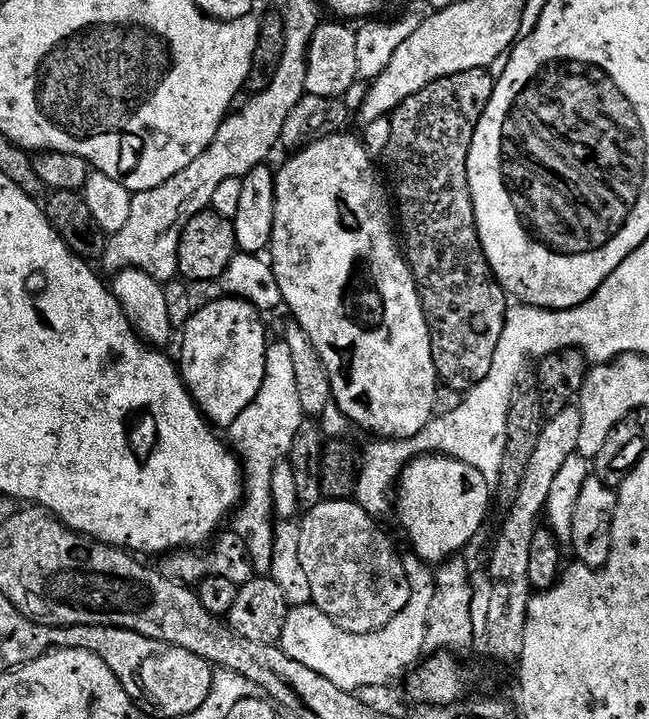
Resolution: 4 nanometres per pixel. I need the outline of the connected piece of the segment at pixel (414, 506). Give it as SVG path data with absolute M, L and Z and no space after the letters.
M429 454L417 456L403 468L398 477L398 492L400 488L400 501L395 501L394 512L400 515L400 524L412 543L411 551L419 556L429 566L439 565L449 557L455 557L463 553L463 548L475 538L488 516L488 503L491 505L494 500L493 489L474 470L474 466L466 466L466 462L455 460L453 456L438 456Z

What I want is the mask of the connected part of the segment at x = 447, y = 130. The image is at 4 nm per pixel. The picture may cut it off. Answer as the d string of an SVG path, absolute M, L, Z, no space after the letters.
M486 68L466 70L462 74L454 74L430 82L422 90L418 90L418 94L406 98L397 106L396 111L391 113L390 142L382 153L382 160L388 163L388 172L392 175L393 189L391 188L391 191L394 193L394 208L398 213L398 232L402 237L402 252L408 261L409 270L412 271L412 277L416 283L416 293L420 295L420 305L428 323L428 332L432 336L432 357L436 367L436 379L443 387L453 388L455 392L461 394L467 393L469 388L473 388L475 384L482 382L482 378L486 378L486 374L490 374L490 366L494 362L494 354L498 350L498 338L502 338L502 326L506 322L506 314L510 307L509 297L504 289L494 282L492 269L488 267L488 259L482 250L480 231L476 229L472 191L468 185L468 155L470 154L472 139L476 133L478 122L490 102L492 92L496 89L496 80L494 76L491 76L492 74Z

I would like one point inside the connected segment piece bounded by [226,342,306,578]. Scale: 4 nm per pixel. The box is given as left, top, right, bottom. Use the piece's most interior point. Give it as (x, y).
(264, 432)

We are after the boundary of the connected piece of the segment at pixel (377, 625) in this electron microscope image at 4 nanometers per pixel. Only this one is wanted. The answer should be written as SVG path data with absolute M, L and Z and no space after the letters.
M352 498L346 500L324 500L319 504L315 504L312 508L307 509L307 511L303 513L303 516L304 521L299 521L298 524L300 529L300 537L298 538L298 558L302 562L302 570L306 574L307 582L310 584L311 603L315 604L322 614L328 615L334 623L342 628L342 630L353 632L358 635L380 630L388 624L404 606L406 606L406 602L408 602L410 597L410 582L408 581L406 570L404 569L404 561L401 553L396 553L396 548L392 545L391 538L376 525L379 523L377 523L374 517Z

